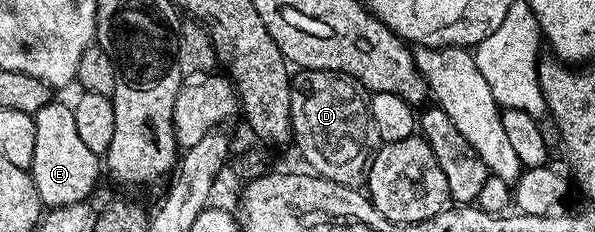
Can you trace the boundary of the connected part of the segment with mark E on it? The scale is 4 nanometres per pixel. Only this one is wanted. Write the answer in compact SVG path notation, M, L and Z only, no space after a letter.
M47 103L33 113L33 121L35 158L31 175L42 205L58 208L88 201L93 187L97 184L97 175L103 172L103 164L98 156L87 150L83 138L79 138L79 130L75 130L75 114L72 107L68 103Z

